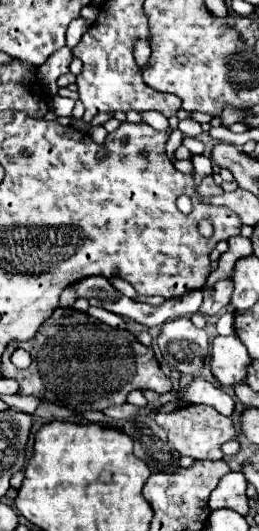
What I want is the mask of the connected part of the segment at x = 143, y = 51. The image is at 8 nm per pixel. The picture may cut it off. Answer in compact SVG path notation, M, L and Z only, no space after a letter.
M138 41L138 43L136 43L134 59L136 59L136 65L138 65L138 67L142 67L142 65L150 59L150 45L148 45L146 41Z

